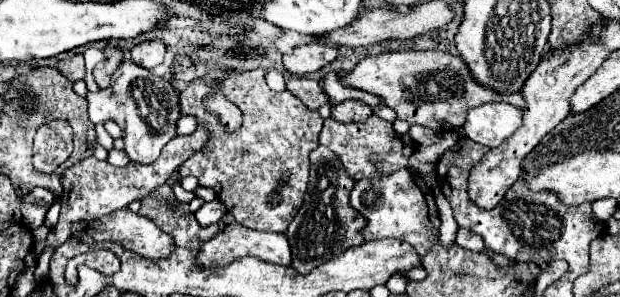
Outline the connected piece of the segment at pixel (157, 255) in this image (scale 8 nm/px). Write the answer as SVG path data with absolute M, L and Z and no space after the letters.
M119 209L113 211L111 215L103 217L103 219L95 219L87 225L87 233L95 239L95 241L117 241L123 247L129 247L133 253L139 253L141 257L159 261L165 259L167 255L171 255L175 251L175 239L169 233L163 233L151 219L133 213L129 209Z

